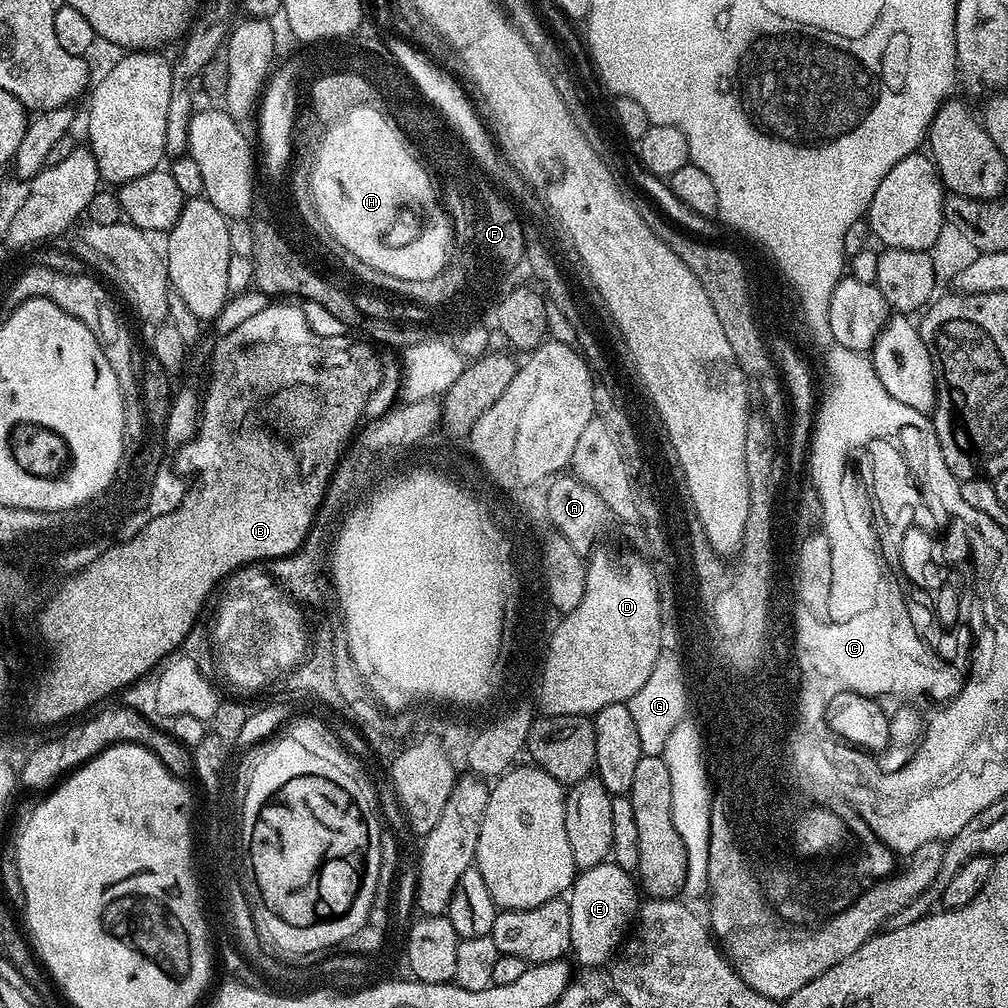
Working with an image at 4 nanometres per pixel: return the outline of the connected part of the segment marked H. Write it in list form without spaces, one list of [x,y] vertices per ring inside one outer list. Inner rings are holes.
[[[371,103],[355,105],[335,123],[329,123],[322,136],[322,144],[318,147],[318,159],[315,160],[315,178],[312,179],[312,189],[318,194],[322,219],[328,220],[330,231],[334,238],[350,250],[351,254],[360,258],[367,266],[381,271],[393,278],[430,279],[446,265],[453,255],[452,232],[454,226],[441,214],[435,214],[428,220],[428,225],[405,244],[392,244],[384,235],[397,219],[396,211],[407,204],[416,204],[419,200],[432,200],[434,191],[429,180],[425,180],[425,171],[421,158],[408,149],[402,133],[396,129],[397,121],[387,120]]]

